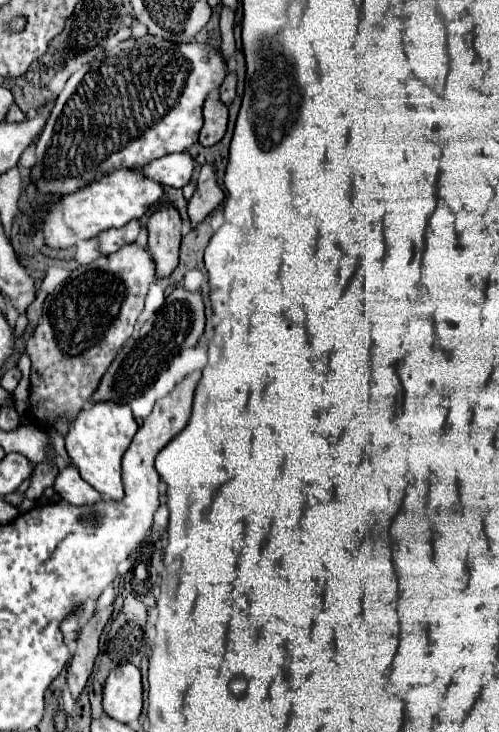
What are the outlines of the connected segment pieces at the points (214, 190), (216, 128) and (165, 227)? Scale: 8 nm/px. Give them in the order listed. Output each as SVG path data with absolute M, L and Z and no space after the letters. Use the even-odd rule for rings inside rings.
M204 164L200 168L196 196L192 196L192 200L188 202L188 214L190 214L192 228L196 224L200 224L222 200L224 200L224 190L218 186L216 166L214 164Z
M208 98L204 102L204 126L200 130L200 144L212 146L222 140L228 124L228 108L222 100Z
M160 208L148 222L148 252L156 264L156 278L168 278L178 266L180 214L176 208Z

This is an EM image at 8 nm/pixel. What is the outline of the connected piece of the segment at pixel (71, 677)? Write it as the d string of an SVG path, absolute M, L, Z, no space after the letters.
M112 606L102 608L78 630L78 638L76 638L78 648L68 664L68 690L76 702L92 672L94 660L98 656L98 640L100 640L100 634L102 634L106 622L112 616L112 610L114 610Z

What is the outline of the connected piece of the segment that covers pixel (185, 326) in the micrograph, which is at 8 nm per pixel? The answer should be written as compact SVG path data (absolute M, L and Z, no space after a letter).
M178 286L170 292L164 306L142 326L140 338L120 350L120 354L114 358L106 374L102 376L96 392L92 394L92 404L96 402L114 402L114 404L130 404L134 398L144 396L156 382L156 376L164 372L172 358L180 354L180 350L196 346L206 326L206 314L204 314L204 300L202 292L188 292L184 286Z

